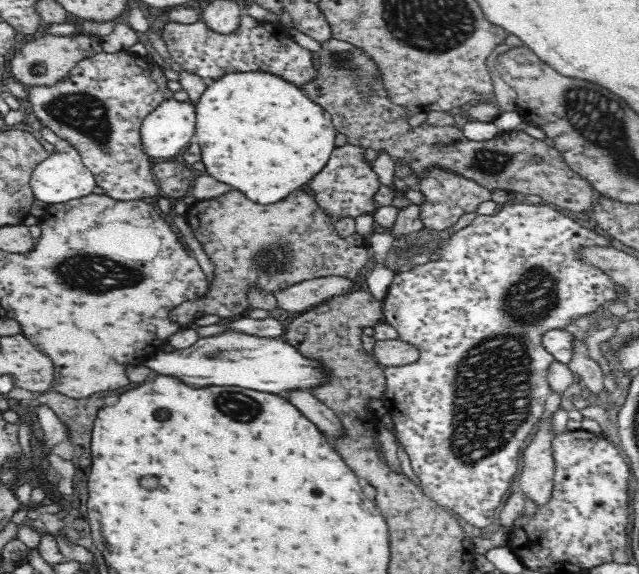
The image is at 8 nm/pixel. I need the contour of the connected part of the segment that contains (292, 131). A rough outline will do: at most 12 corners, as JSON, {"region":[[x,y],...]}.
{"region":[[265,69],[193,101],[207,173],[275,203],[337,149],[331,113]]}

